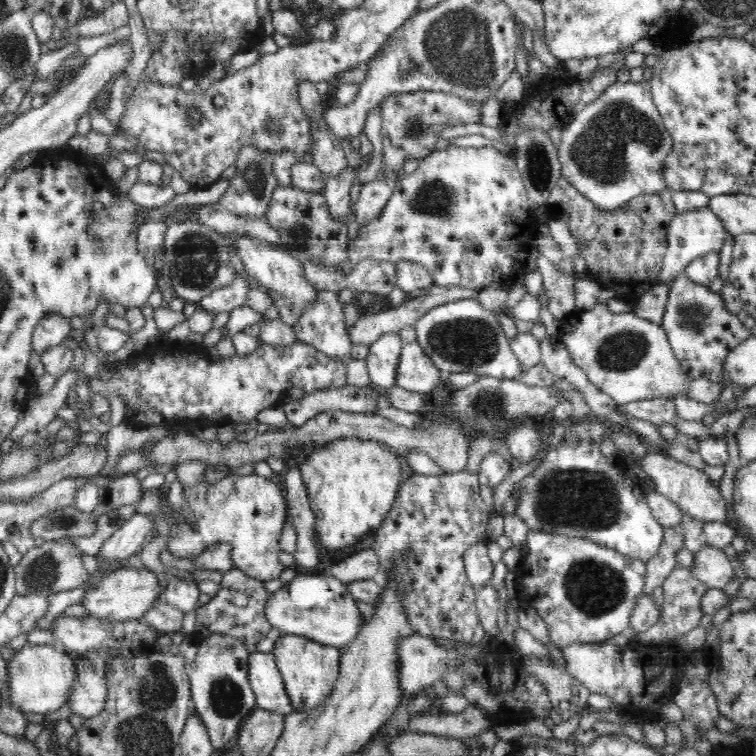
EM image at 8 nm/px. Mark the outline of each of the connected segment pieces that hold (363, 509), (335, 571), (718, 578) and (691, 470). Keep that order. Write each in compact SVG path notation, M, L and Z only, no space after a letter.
M344 438L339 439L330 443L322 444L315 448L311 454L306 455L306 458L302 461L302 464L298 467L302 473L302 478L304 479L304 484L306 484L306 489L308 492L309 504L315 516L315 534L317 537L317 542L322 548L326 550L342 550L342 548L348 548L348 546L354 546L358 540L362 540L364 536L374 535L377 528L384 522L384 519L390 513L392 506L394 505L395 498L398 497L398 492L400 488L400 478L402 478L402 472L400 471L400 462L398 461L398 456L393 453L390 449L384 447L382 444L376 441L366 441L356 438Z
M373 547L355 552L330 566L330 574L344 584L372 580L378 574L380 559Z
M706 545L694 553L692 576L709 587L722 588L734 578L734 560L728 559L723 549Z
M650 448L642 459L636 460L642 465L645 474L654 482L655 490L674 502L686 514L702 522L731 522L727 514L728 506L721 496L721 490L714 485L702 470L678 462L675 458L665 456L662 451Z

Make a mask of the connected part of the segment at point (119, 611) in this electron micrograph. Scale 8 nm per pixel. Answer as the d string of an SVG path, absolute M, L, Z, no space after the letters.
M122 567L104 574L101 580L86 590L81 604L88 616L111 621L141 620L143 614L162 601L158 576L145 568Z

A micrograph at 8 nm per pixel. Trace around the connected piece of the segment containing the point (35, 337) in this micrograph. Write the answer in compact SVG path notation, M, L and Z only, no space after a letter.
M47 314L40 318L38 326L31 336L31 344L39 357L48 348L65 342L73 330L72 322L59 314Z

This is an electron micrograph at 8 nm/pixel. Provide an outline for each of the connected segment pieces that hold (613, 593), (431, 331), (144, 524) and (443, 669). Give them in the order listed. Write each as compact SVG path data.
M530 530L524 542L516 575L519 577L516 596L519 606L524 610L535 608L546 623L550 641L557 648L567 648L576 644L607 642L630 626L636 596L640 596L644 590L646 563L590 539Z
M465 296L462 300L434 306L418 318L418 322L414 324L416 338L443 375L472 372L480 377L518 379L525 368L512 352L510 339L504 335L497 315L498 313L487 309L477 298Z
M135 513L102 543L99 558L102 560L128 558L140 549L143 539L150 533L154 533L152 517L144 513Z
M415 633L400 640L397 655L399 656L399 685L404 696L402 700L406 701L410 694L418 695L422 688L432 686L450 670L452 654L446 648L439 646L435 639L432 636Z

